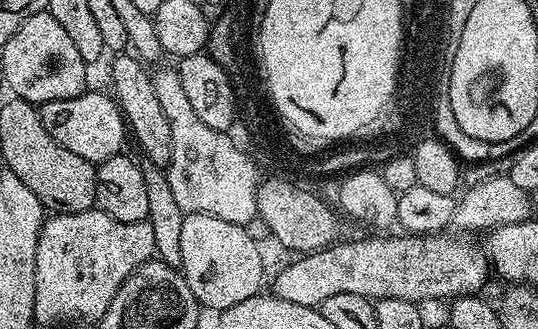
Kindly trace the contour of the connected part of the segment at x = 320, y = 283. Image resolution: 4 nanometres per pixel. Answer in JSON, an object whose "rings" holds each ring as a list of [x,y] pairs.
{"rings":[[[447,231],[399,233],[397,237],[369,235],[373,237],[347,243],[337,241],[326,249],[293,260],[295,262],[276,275],[272,292],[288,302],[313,308],[339,294],[363,295],[372,301],[407,299],[417,304],[433,299],[451,301],[454,297],[474,296],[491,275],[488,256],[479,243],[469,240],[472,238],[451,234]]]}

